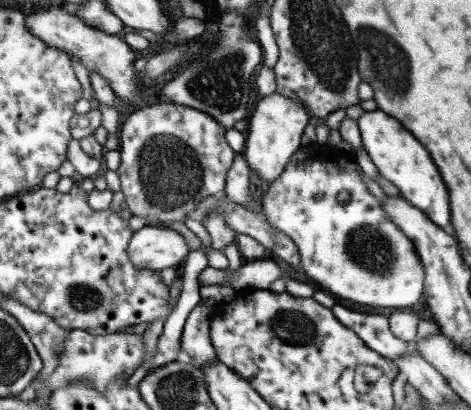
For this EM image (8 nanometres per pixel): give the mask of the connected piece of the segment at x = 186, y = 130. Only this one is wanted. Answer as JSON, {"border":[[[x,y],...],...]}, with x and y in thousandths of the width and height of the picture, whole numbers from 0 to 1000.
{"border":[[[359,249],[301,254],[270,280],[253,315],[248,366],[255,400],[242,420],[255,441],[268,527],[291,524],[308,537],[306,549],[350,556],[372,539],[389,539],[389,529],[393,534],[431,483],[471,471],[499,371],[478,344],[480,315],[437,276]]]}

